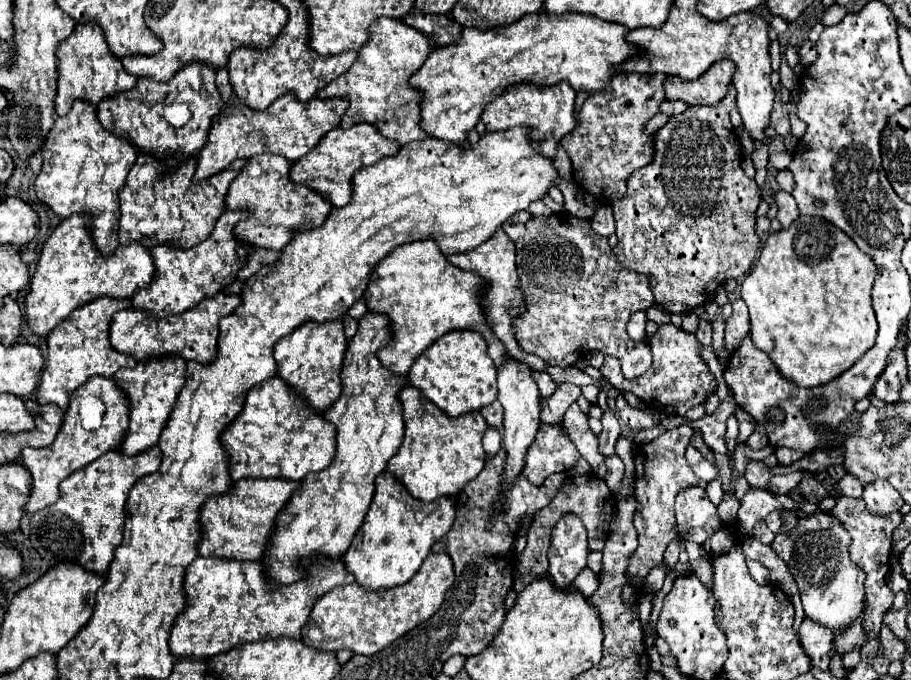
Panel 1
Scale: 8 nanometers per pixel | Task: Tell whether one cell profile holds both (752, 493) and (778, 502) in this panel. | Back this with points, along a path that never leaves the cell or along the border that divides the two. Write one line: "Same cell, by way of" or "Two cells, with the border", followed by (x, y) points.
Same cell, by way of (765, 497)

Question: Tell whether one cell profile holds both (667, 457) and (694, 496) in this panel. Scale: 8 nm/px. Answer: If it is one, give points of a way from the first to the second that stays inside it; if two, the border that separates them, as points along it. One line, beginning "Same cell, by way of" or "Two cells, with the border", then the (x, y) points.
Two cells, with the border (678, 536), (676, 515), (674, 510), (676, 496), (683, 489), (692, 486), (699, 486), (705, 488)

